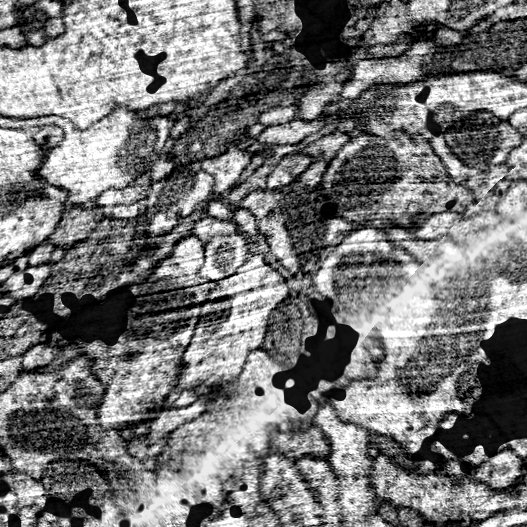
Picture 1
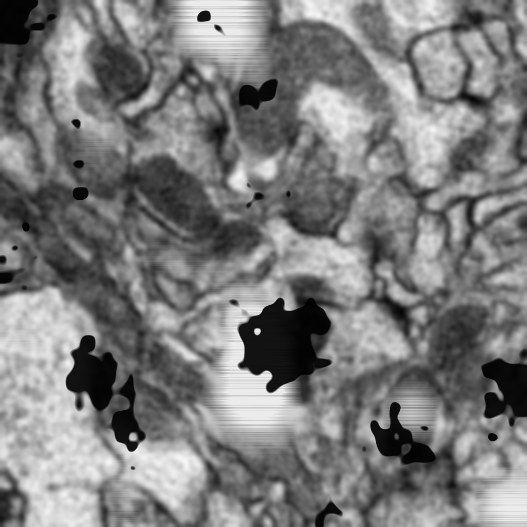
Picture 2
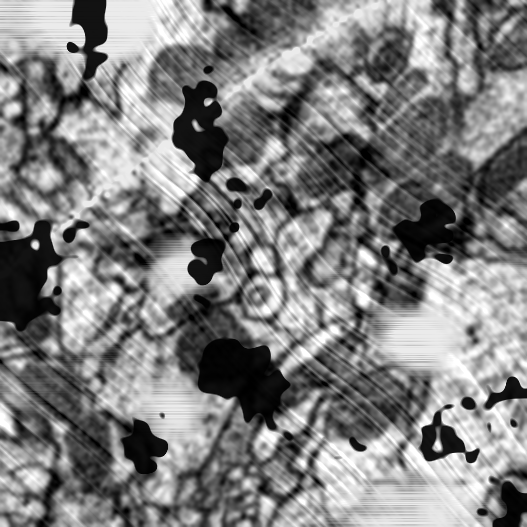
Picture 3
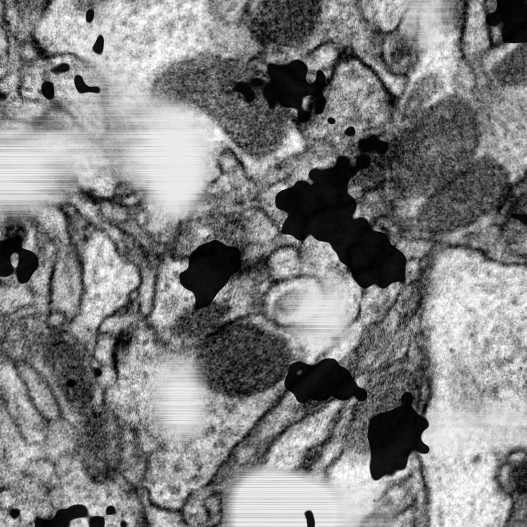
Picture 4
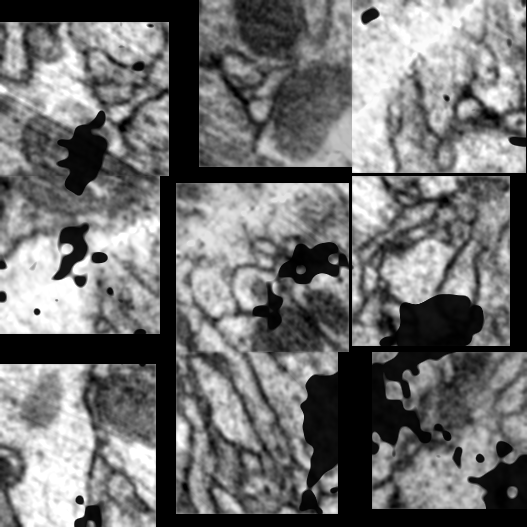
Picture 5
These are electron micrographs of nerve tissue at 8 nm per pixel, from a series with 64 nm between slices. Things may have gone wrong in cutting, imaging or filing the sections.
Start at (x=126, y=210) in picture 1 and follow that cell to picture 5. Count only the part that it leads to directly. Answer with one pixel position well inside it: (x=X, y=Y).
(x=226, y=410)

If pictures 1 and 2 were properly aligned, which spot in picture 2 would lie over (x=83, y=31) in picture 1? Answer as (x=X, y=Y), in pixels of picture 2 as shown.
(x=8, y=452)

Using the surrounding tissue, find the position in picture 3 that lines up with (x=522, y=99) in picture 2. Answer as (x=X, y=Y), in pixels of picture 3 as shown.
(x=34, y=94)

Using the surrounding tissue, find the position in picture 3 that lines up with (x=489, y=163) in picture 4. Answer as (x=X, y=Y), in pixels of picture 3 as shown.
(x=453, y=155)

